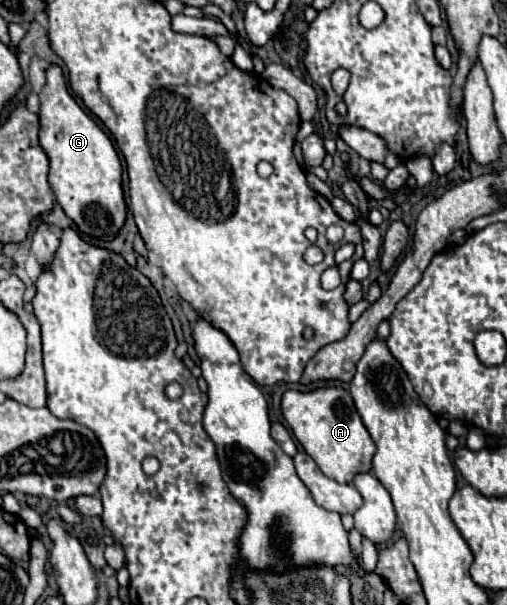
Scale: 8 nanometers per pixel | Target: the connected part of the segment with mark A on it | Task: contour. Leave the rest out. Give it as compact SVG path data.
M323 387L309 393L287 391L281 401L281 411L305 453L313 457L327 477L335 479L337 483L353 483L355 475L371 471L371 459L377 447L367 433L351 395L345 389Z

